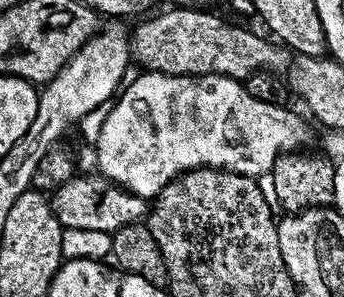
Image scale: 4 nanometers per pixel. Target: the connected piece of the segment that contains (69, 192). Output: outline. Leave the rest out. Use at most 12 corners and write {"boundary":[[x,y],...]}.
{"boundary":[[100,173],[51,192],[64,229],[113,234],[147,216],[147,200]]}

